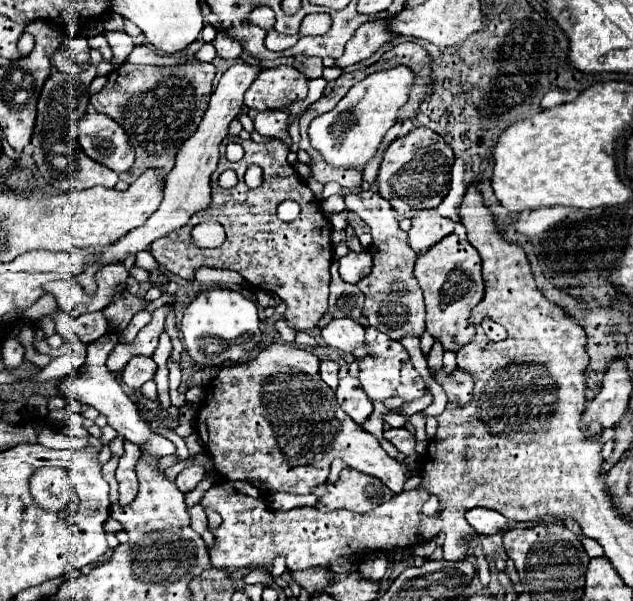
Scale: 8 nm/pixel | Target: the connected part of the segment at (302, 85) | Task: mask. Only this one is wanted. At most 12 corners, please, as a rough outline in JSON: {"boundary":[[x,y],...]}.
{"boundary":[[295,67],[263,69],[245,93],[249,109],[285,109],[307,97]]}

